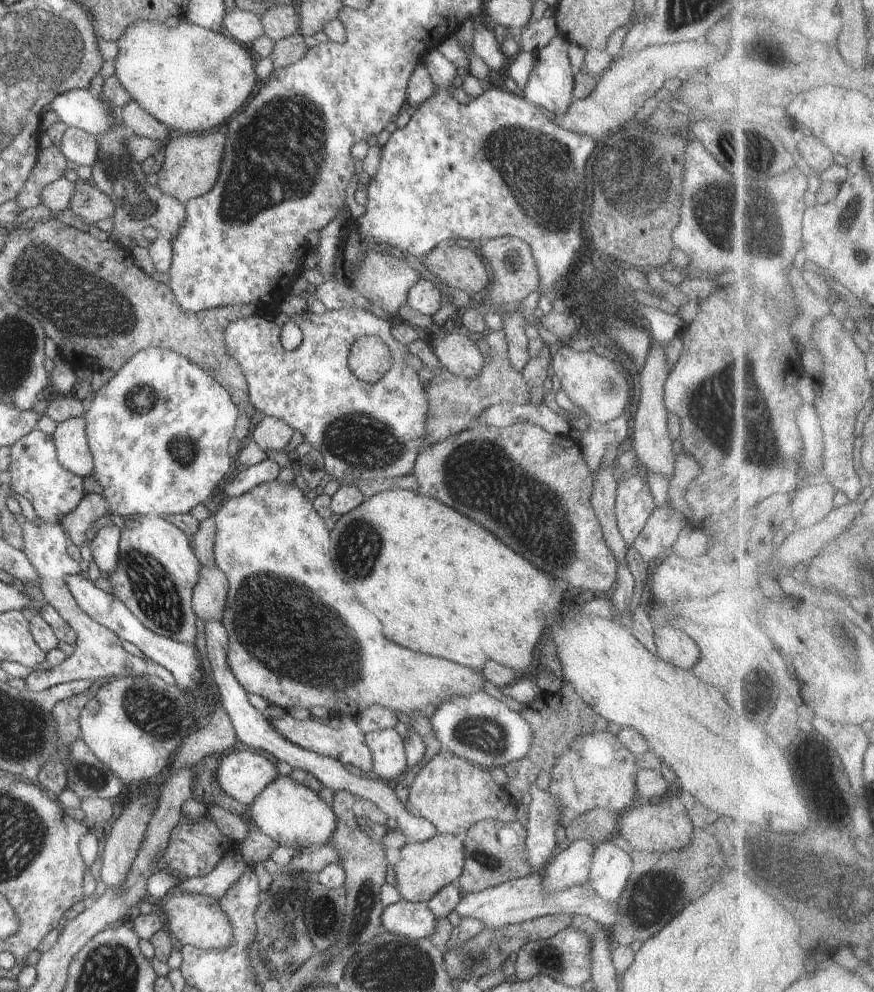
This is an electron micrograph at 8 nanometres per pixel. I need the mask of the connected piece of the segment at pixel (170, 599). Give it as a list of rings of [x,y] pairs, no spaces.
[[[142,515],[126,524],[127,528],[121,531],[116,570],[106,577],[113,586],[112,594],[154,634],[194,644],[197,616],[191,600],[201,564],[190,546],[190,538],[162,517]]]

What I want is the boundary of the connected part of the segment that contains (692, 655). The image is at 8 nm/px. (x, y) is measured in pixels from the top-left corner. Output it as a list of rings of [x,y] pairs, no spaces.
[[[672,624],[654,625],[657,656],[681,669],[692,671],[700,660],[701,652],[687,634]]]

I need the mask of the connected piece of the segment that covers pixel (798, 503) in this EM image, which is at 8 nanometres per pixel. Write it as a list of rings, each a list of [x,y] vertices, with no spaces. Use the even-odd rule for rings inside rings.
[[[816,484],[806,486],[796,494],[794,500],[794,518],[806,528],[822,522],[834,508],[836,488],[832,484]]]

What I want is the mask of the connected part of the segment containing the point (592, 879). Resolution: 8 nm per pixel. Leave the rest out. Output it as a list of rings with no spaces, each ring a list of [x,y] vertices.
[[[611,839],[595,846],[588,884],[607,901],[618,901],[633,869],[632,854],[614,845]]]

